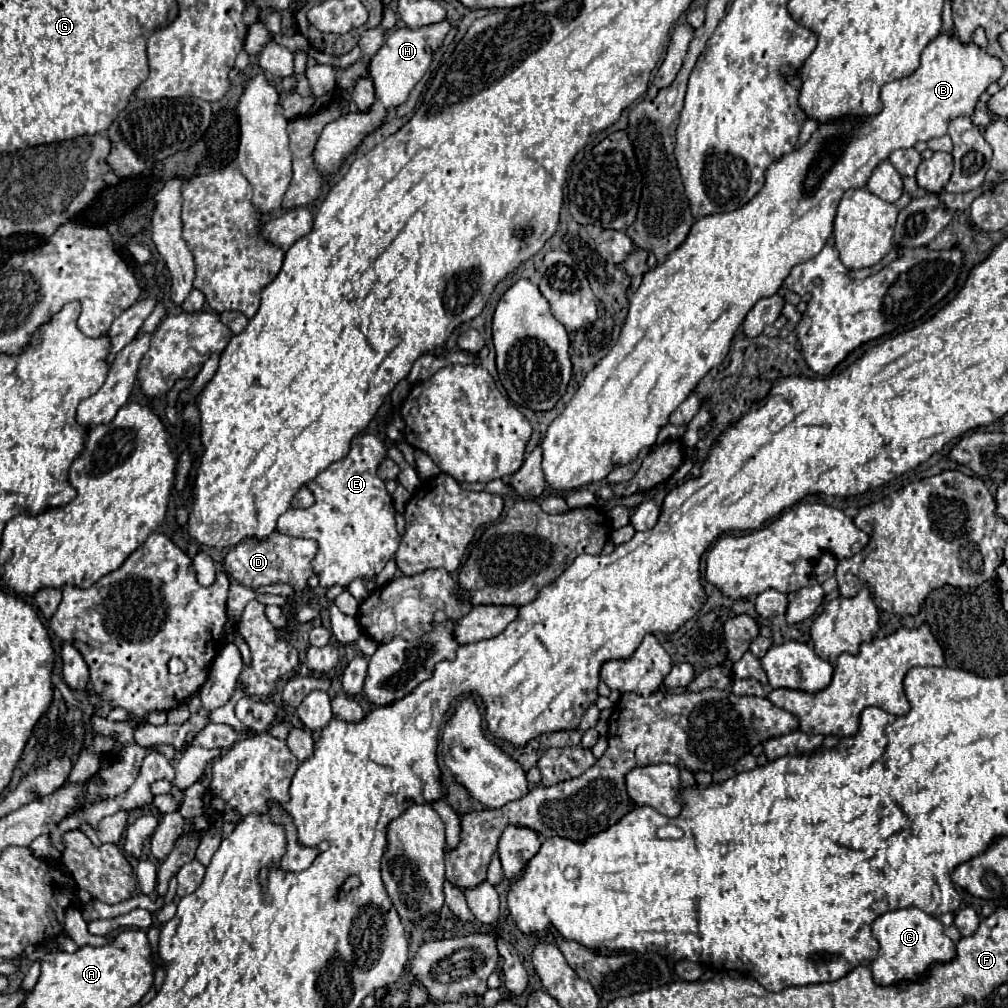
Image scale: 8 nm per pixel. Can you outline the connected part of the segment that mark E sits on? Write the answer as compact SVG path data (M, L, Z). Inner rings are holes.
M372 434L356 436L348 456L330 464L306 484L316 498L314 506L286 510L278 518L278 532L318 542L318 552L310 566L322 588L334 584L348 586L354 578L374 578L396 556L402 538L396 530L392 498L386 492L384 480L378 478L378 466L384 458L384 440Z

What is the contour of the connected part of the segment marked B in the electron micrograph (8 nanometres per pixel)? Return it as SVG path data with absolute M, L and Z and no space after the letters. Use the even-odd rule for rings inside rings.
M940 32L936 40L924 48L918 70L906 78L882 86L880 100L884 106L878 116L858 124L820 124L808 144L768 166L764 188L746 206L734 212L698 218L686 240L674 252L670 252L662 264L644 274L640 288L630 298L630 310L618 344L586 374L570 404L548 426L540 442L546 484L558 492L578 490L592 482L604 480L616 466L626 466L638 456L642 448L652 446L660 428L668 424L670 414L690 396L700 378L704 378L710 368L718 366L718 362L722 362L722 358L728 354L734 332L744 322L752 306L760 298L774 296L794 264L806 262L822 250L832 234L832 224L842 194L850 188L864 188L872 170L880 162L888 160L894 150L912 148L920 140L928 142L932 138L944 136L948 122L958 116L970 116L976 108L978 96L1000 76L1002 62L998 58L988 56L974 44L964 46L956 36L946 36ZM844 132L848 134L848 144L844 146L842 156L838 156L834 166L824 174L818 188L806 192L802 182L810 166L816 162L820 148L828 138L840 136Z

